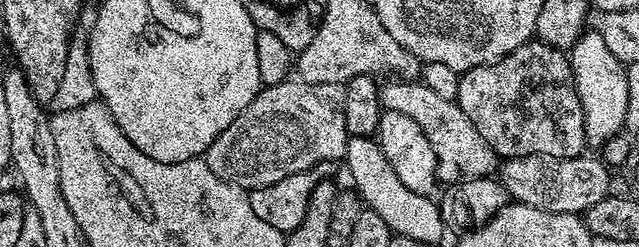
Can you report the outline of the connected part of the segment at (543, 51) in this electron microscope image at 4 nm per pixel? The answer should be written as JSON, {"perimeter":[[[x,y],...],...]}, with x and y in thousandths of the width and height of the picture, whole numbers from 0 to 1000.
{"perimeter":[[[844,158],[826,166],[817,190],[811,190],[804,206],[798,206],[789,231],[781,231],[778,247],[767,251],[765,263],[750,263],[748,271],[732,279],[728,296],[720,300],[717,385],[714,389],[712,413],[715,425],[723,433],[723,449],[729,449],[729,482],[736,482],[736,498],[742,498],[742,514],[748,530],[748,547],[754,547],[754,563],[773,607],[778,640],[906,636],[915,615],[914,587],[917,591],[920,551],[917,547],[917,514],[914,510],[911,417],[905,401],[905,368],[901,364],[901,340],[895,316],[895,255],[890,219],[884,211],[884,202],[870,198],[865,182],[856,182],[854,170]]]}

